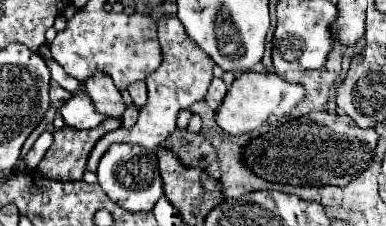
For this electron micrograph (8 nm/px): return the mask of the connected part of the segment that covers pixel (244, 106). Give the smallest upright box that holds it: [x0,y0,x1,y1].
[215,73,305,135]

